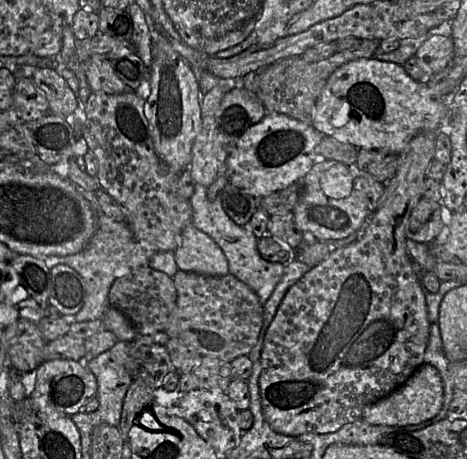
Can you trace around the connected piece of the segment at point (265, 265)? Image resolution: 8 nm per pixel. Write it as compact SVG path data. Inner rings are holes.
M196 184L194 193L189 199L192 209L192 224L199 231L213 239L228 261L229 274L251 288L264 305L281 280L285 266L267 262L261 257L257 250L258 240L249 231L249 224L248 228L238 226L227 216L222 207L221 195L217 196L213 201L208 200L206 195L207 188Z

